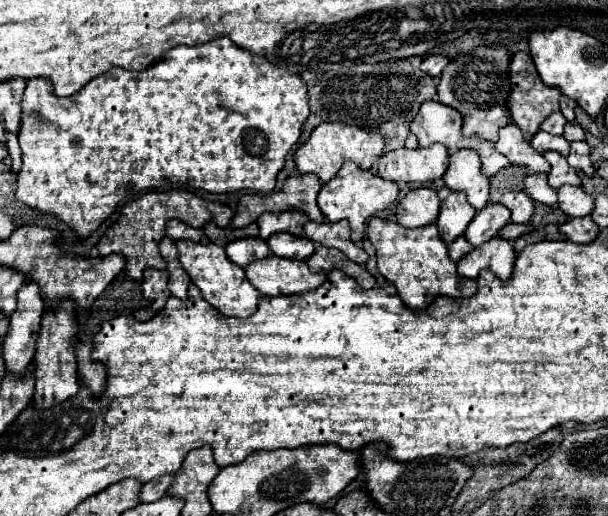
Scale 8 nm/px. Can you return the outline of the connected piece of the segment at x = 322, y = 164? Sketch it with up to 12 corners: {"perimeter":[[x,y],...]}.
{"perimeter":[[322,123],[294,153],[300,173],[328,183],[344,161],[370,169],[380,133]]}

